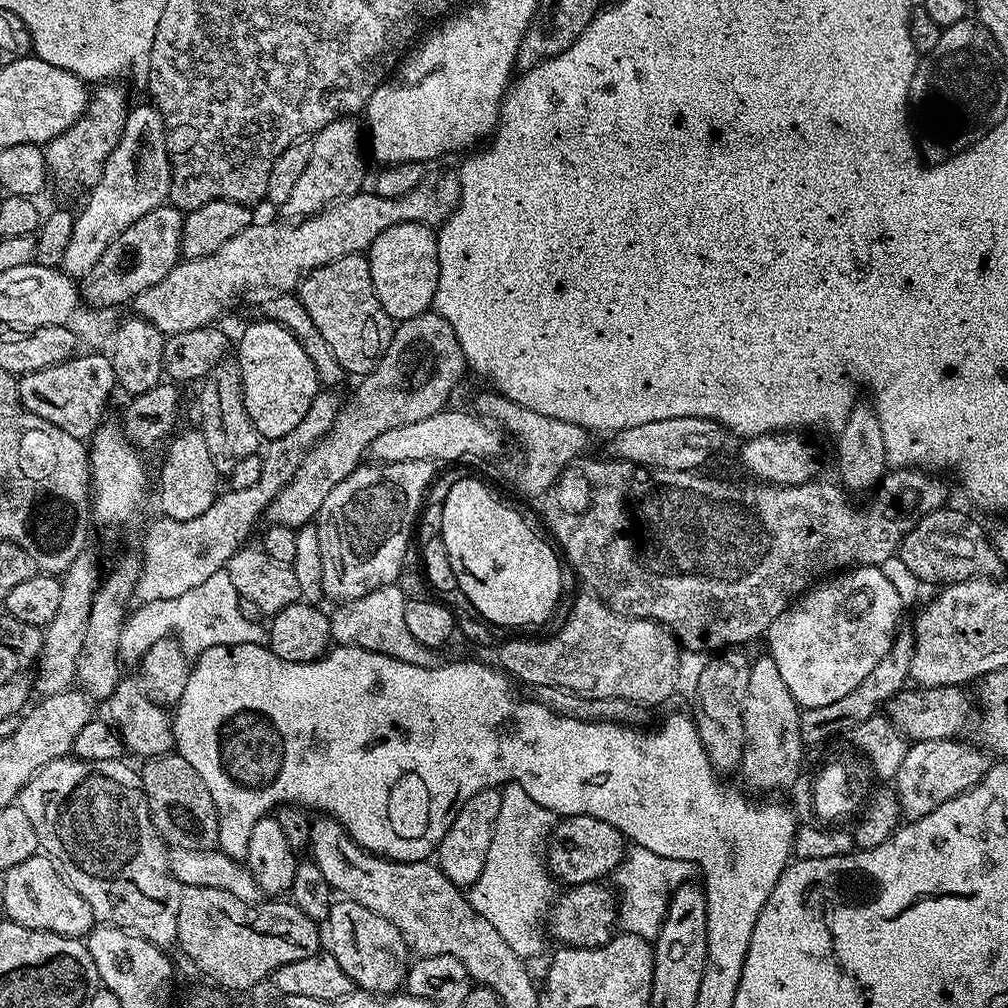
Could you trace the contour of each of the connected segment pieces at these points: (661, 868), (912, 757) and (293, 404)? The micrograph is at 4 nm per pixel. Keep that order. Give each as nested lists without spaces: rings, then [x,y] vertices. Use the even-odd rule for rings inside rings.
[[[629,847],[624,860],[614,873],[614,888],[618,893],[619,927],[627,935],[640,936],[649,942],[655,941],[656,935],[662,930],[672,892],[678,890],[678,886],[689,883],[693,879],[692,872],[694,865],[689,860],[662,858],[662,854],[654,854],[654,850]]]
[[[953,738],[909,743],[906,758],[902,758],[902,766],[898,766],[894,781],[900,811],[905,821],[926,818],[926,814],[938,810],[942,802],[950,802],[950,798],[969,792],[992,769],[994,756],[991,751],[983,747],[975,748],[972,744],[963,744],[962,741],[963,739]]]
[[[261,318],[241,334],[238,363],[250,422],[254,422],[265,441],[281,440],[302,422],[302,418],[306,418],[310,402],[314,402],[316,393],[321,391],[320,376],[310,354],[302,350],[298,338],[278,321]]]

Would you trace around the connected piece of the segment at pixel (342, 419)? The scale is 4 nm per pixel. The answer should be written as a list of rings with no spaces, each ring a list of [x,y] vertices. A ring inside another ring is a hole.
[[[429,310],[409,320],[399,321],[393,327],[390,346],[382,362],[378,362],[374,371],[357,383],[360,385],[357,386],[356,393],[348,402],[346,400],[343,403],[334,418],[332,428],[322,439],[316,441],[309,452],[304,453],[304,458],[297,466],[290,482],[270,502],[266,513],[267,523],[284,524],[287,528],[295,529],[302,524],[313,523],[314,518],[320,515],[322,502],[326,502],[330,490],[334,490],[334,486],[338,486],[338,482],[345,480],[355,468],[361,467],[362,461],[369,455],[374,438],[378,438],[378,434],[386,434],[386,430],[394,426],[422,422],[422,418],[430,418],[430,414],[445,411],[447,404],[444,403],[451,398],[452,391],[459,386],[464,372],[466,373],[466,361],[462,354],[462,346],[458,346],[458,338],[450,322],[446,322],[446,318],[442,318],[434,310]]]

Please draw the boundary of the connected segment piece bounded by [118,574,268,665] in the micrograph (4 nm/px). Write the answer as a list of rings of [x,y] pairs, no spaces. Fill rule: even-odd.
[[[226,574],[206,578],[202,586],[186,590],[186,594],[178,594],[178,598],[141,603],[139,607],[137,612],[135,609],[125,619],[122,634],[118,638],[118,654],[125,665],[135,665],[146,654],[146,650],[150,650],[150,646],[172,637],[179,640],[184,655],[189,658],[201,656],[214,646],[233,648],[239,644],[267,645],[268,642],[267,627],[244,617],[245,609],[238,590]]]

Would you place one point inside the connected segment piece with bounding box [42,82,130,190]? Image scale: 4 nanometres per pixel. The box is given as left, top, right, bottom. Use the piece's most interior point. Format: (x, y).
(75, 158)

